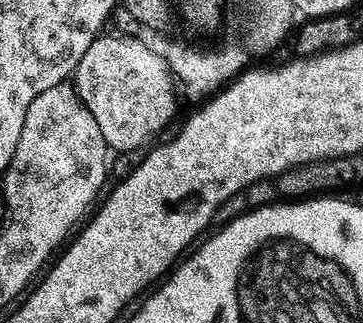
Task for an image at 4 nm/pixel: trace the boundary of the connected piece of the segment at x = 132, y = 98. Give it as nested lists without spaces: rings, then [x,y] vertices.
[[[108,35],[97,36],[94,42],[90,42],[90,50],[82,54],[82,60],[78,62],[74,73],[74,87],[90,114],[94,114],[94,122],[98,122],[98,130],[102,130],[102,138],[109,149],[113,153],[132,152],[135,148],[143,149],[155,132],[162,131],[175,118],[178,84],[159,51],[156,53],[132,36]]]

